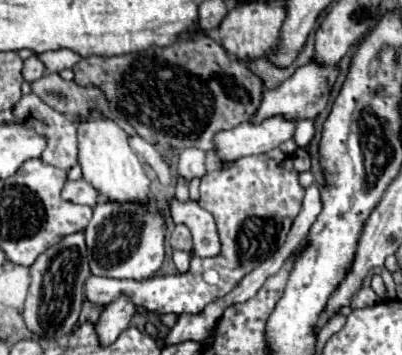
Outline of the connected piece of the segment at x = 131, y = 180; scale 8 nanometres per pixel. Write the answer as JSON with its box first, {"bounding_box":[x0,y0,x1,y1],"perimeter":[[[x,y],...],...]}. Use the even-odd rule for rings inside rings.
{"bounding_box":[77,112,151,206],"perimeter":[[[91,112],[87,120],[83,120],[77,128],[79,136],[79,164],[83,168],[83,178],[107,200],[107,202],[129,202],[149,206],[151,196],[151,180],[135,154],[135,150],[127,142],[127,134],[113,120],[101,116],[99,112]]]}

